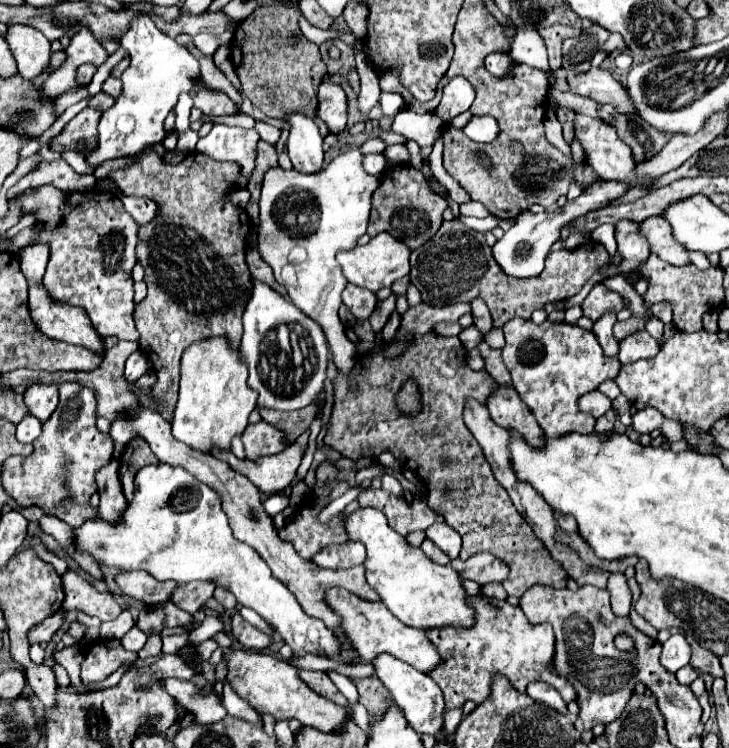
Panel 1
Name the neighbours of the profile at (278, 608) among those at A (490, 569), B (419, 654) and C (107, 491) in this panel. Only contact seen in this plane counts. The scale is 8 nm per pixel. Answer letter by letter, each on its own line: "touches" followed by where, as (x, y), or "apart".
A: apart
B: touches (356, 651)
C: touches (114, 520)

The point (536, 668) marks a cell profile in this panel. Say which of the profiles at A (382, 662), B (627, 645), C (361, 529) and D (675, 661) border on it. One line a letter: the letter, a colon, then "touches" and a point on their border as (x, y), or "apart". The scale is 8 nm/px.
A: touches (439, 689)
B: apart
C: touches (457, 626)
D: apart

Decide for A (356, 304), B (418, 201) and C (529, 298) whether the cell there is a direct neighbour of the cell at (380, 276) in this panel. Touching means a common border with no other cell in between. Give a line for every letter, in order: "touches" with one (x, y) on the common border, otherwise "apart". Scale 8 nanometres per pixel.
A: touches (361, 287)
B: touches (395, 238)
C: touches (409, 262)

